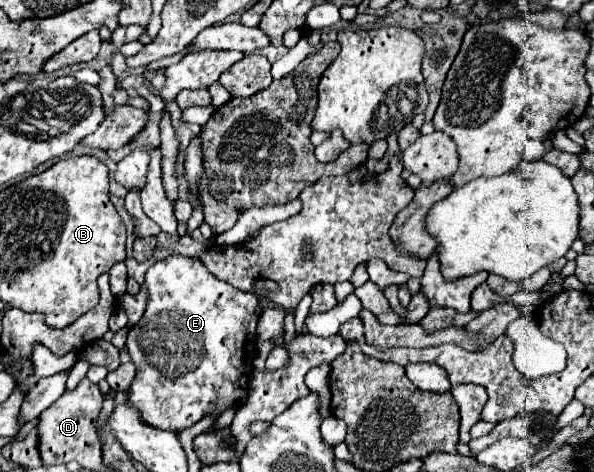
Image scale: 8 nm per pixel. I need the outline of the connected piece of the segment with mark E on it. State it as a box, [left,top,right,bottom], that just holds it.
[127,256,263,432]

